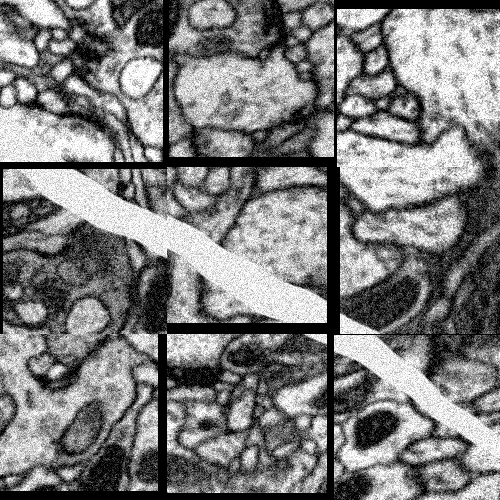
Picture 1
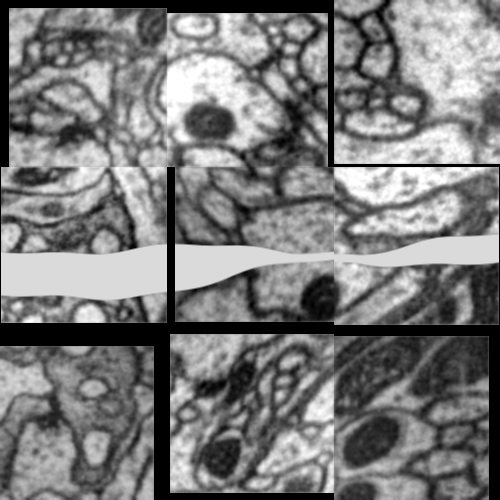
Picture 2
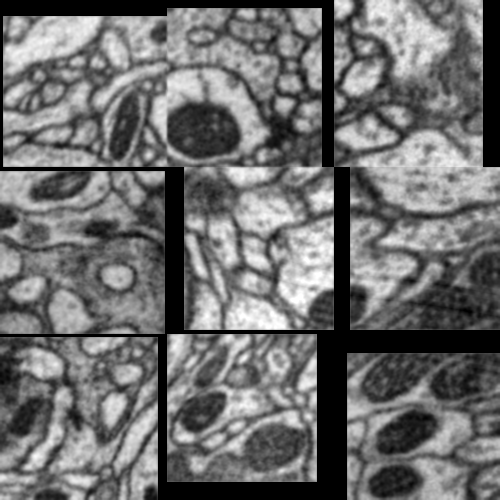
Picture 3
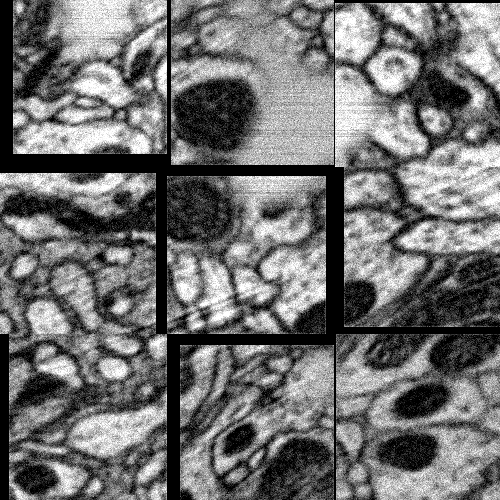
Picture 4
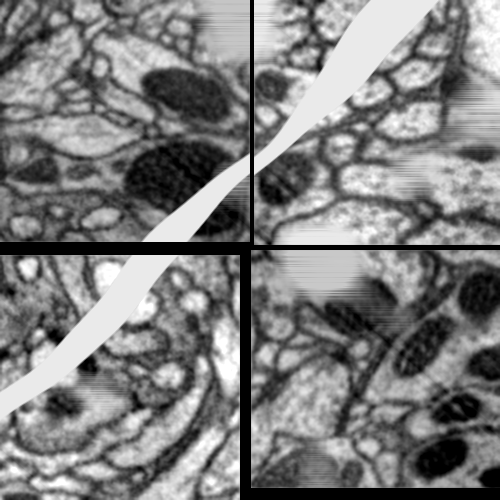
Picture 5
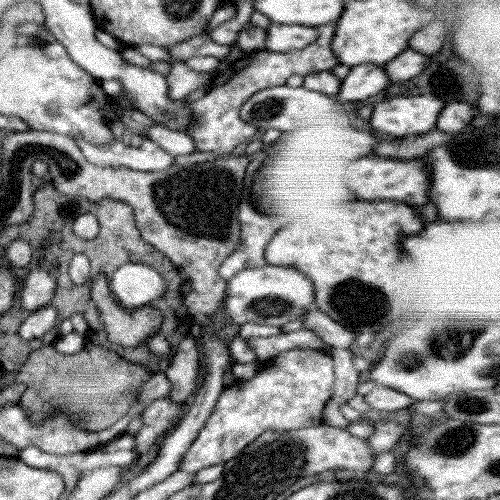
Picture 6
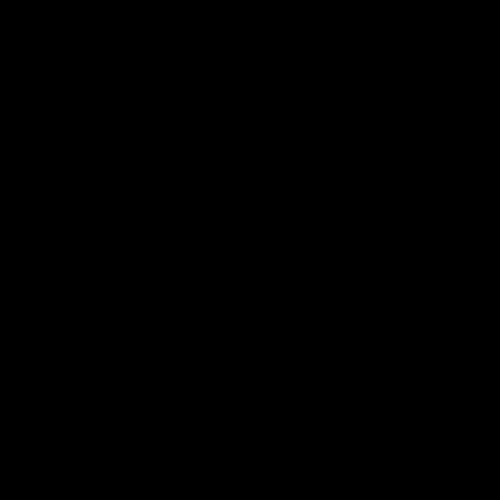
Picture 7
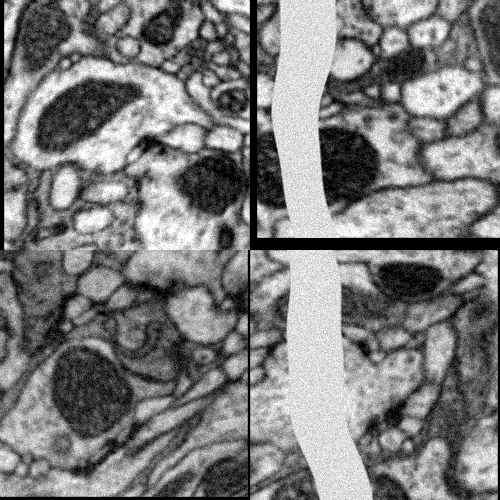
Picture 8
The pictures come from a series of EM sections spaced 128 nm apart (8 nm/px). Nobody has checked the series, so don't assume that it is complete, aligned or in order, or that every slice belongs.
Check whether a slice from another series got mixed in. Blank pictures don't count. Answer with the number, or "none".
none

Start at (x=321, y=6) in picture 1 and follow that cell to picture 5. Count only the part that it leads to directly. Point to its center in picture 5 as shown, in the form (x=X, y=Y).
(x=287, y=13)

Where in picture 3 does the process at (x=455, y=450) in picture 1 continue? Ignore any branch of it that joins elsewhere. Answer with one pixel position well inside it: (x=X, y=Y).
(x=480, y=451)

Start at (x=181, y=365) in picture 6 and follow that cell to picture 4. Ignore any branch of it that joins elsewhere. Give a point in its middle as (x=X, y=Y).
(x=102, y=435)

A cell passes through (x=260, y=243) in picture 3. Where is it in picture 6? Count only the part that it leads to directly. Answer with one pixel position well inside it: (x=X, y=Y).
(x=267, y=297)

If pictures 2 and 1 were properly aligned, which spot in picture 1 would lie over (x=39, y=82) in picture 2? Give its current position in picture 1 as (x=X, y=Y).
(x=50, y=70)

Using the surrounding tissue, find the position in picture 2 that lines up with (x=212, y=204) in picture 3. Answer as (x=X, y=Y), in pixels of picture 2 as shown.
(x=192, y=177)

